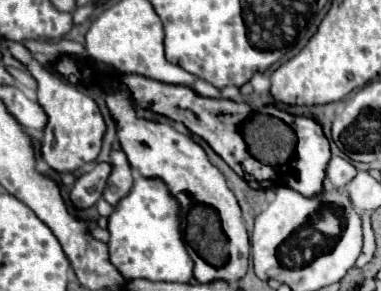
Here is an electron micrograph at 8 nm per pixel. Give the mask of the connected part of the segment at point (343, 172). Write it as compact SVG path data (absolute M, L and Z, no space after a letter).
M333 156L333 158L329 160L329 164L327 164L327 170L325 170L327 180L329 180L331 186L335 186L335 188L343 188L345 184L349 184L349 180L351 180L355 174L357 174L355 166L353 166L349 160L341 158L341 156Z

